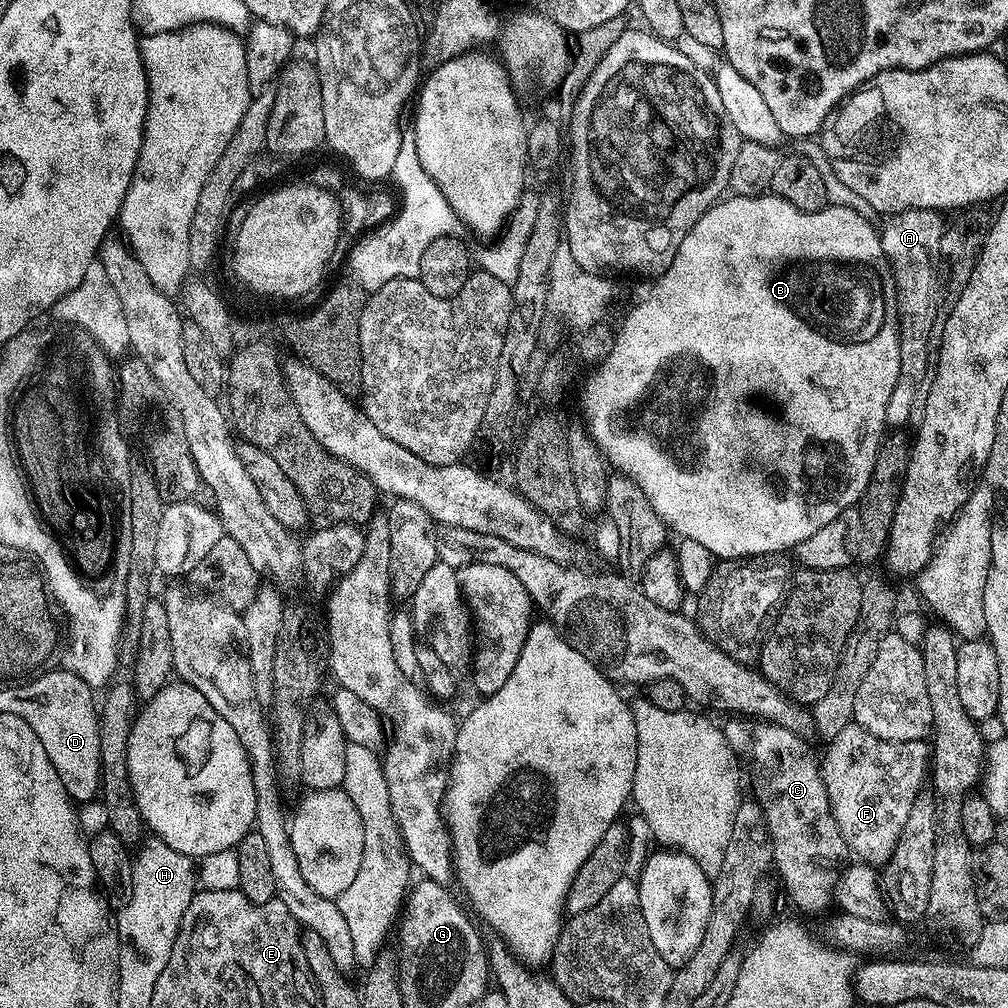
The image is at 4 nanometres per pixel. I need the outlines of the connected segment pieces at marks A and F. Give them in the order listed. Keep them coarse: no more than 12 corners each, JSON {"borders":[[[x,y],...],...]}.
{"borders":[[[934,208],[893,212],[879,229],[900,299],[892,426],[917,411],[944,300]],[[853,722],[820,773],[857,861],[883,866],[925,791],[929,741]]]}

